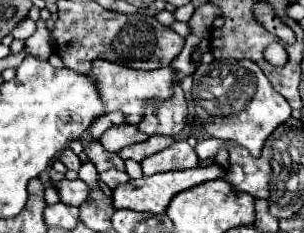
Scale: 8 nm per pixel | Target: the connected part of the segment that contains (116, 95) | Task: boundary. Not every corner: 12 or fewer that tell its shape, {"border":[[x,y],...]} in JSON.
{"border":[[94,61],[106,113],[138,125],[170,99],[176,69],[136,71]]}

